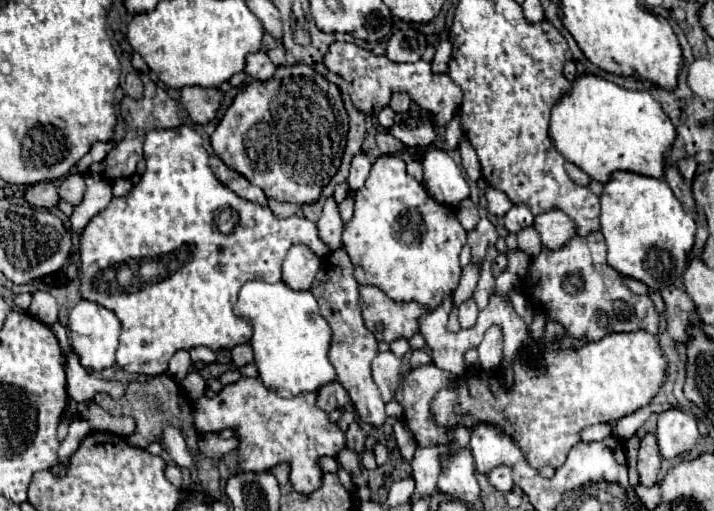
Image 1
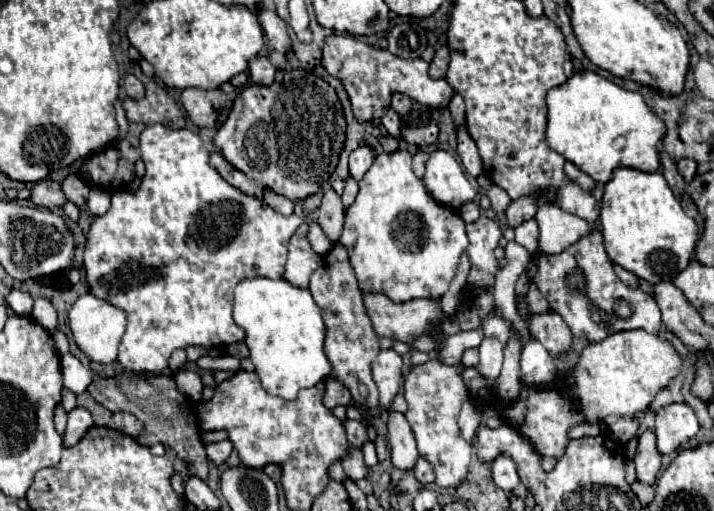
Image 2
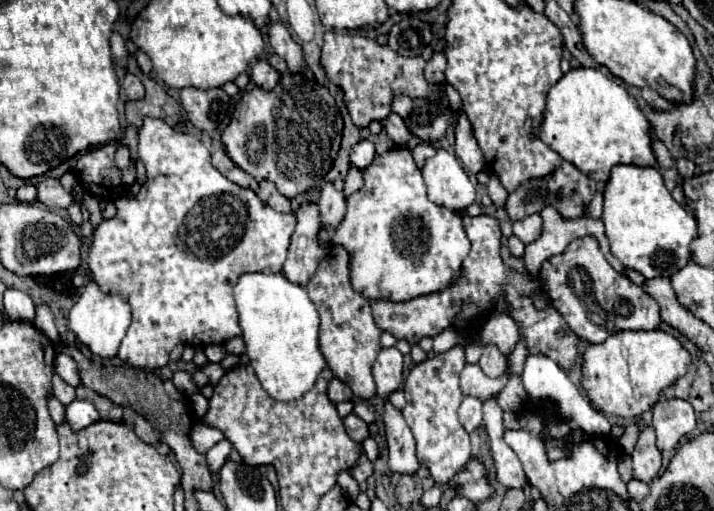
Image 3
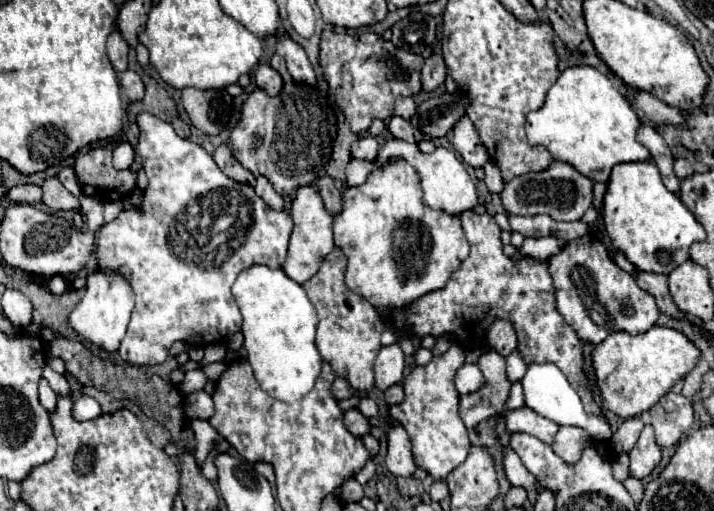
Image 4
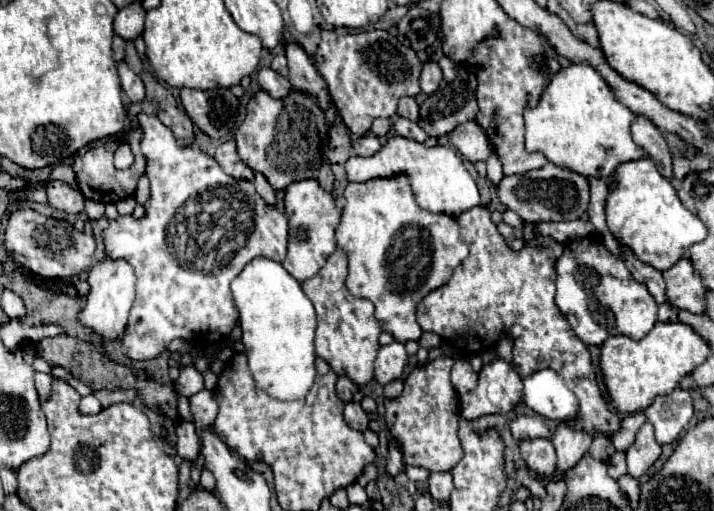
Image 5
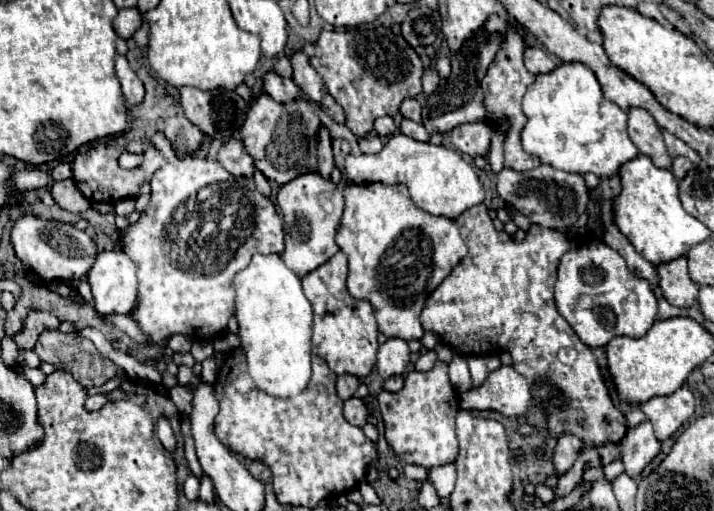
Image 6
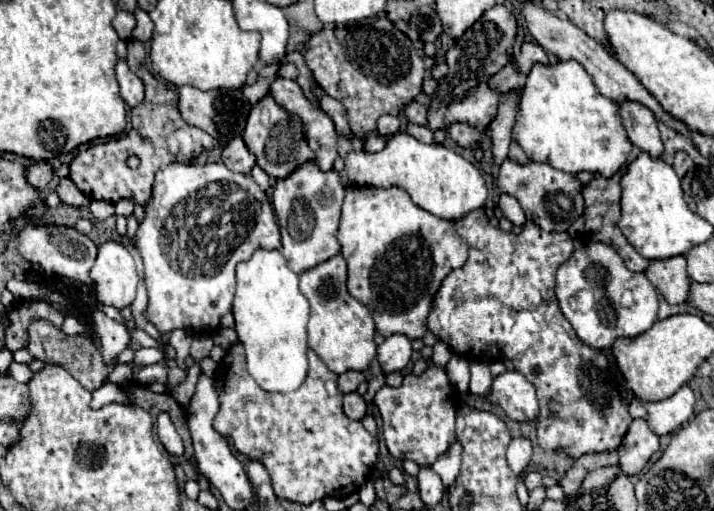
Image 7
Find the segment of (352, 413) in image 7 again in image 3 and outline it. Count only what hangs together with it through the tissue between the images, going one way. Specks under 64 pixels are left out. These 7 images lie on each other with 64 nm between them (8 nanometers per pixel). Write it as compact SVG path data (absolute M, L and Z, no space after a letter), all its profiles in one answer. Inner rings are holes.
M348 414L348 416L344 418L344 426L346 426L348 436L350 436L352 440L356 440L358 444L360 444L364 438L370 436L370 432L368 432L368 424L366 424L362 418L358 418L356 414Z

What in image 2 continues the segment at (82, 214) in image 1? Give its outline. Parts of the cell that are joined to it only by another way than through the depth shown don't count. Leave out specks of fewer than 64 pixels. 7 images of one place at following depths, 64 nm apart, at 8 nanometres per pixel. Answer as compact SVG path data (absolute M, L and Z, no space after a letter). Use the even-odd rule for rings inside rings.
M90 192L88 200L86 200L86 206L94 216L102 216L110 208L110 194L106 194L106 192Z

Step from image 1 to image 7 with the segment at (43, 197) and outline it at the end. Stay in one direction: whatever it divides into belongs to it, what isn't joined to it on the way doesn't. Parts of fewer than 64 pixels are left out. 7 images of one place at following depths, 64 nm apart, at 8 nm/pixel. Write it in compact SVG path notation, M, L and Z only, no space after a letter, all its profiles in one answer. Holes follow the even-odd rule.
M62 178L62 180L60 180L56 192L58 192L58 196L62 198L64 204L70 204L70 206L88 206L88 204L90 204L90 198L84 196L84 194L76 188L76 184L72 184L72 180L68 180L68 178Z

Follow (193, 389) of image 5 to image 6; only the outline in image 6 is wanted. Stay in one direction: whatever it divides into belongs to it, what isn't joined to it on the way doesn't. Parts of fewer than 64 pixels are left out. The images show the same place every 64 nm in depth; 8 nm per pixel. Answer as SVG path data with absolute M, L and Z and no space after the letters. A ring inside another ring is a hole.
M180 364L180 366L178 366L178 382L180 382L180 384L192 384L192 386L196 388L196 386L200 384L200 378L196 378L188 366Z

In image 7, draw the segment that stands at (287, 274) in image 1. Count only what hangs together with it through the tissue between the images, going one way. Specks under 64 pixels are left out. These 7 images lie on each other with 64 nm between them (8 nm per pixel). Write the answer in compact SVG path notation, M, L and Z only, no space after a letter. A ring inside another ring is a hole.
M304 162L292 174L282 180L276 180L272 194L272 208L278 218L280 236L282 236L282 256L286 264L296 274L314 268L316 264L336 256L340 244L336 240L338 218L346 186L342 184L336 170L322 172L316 162Z

